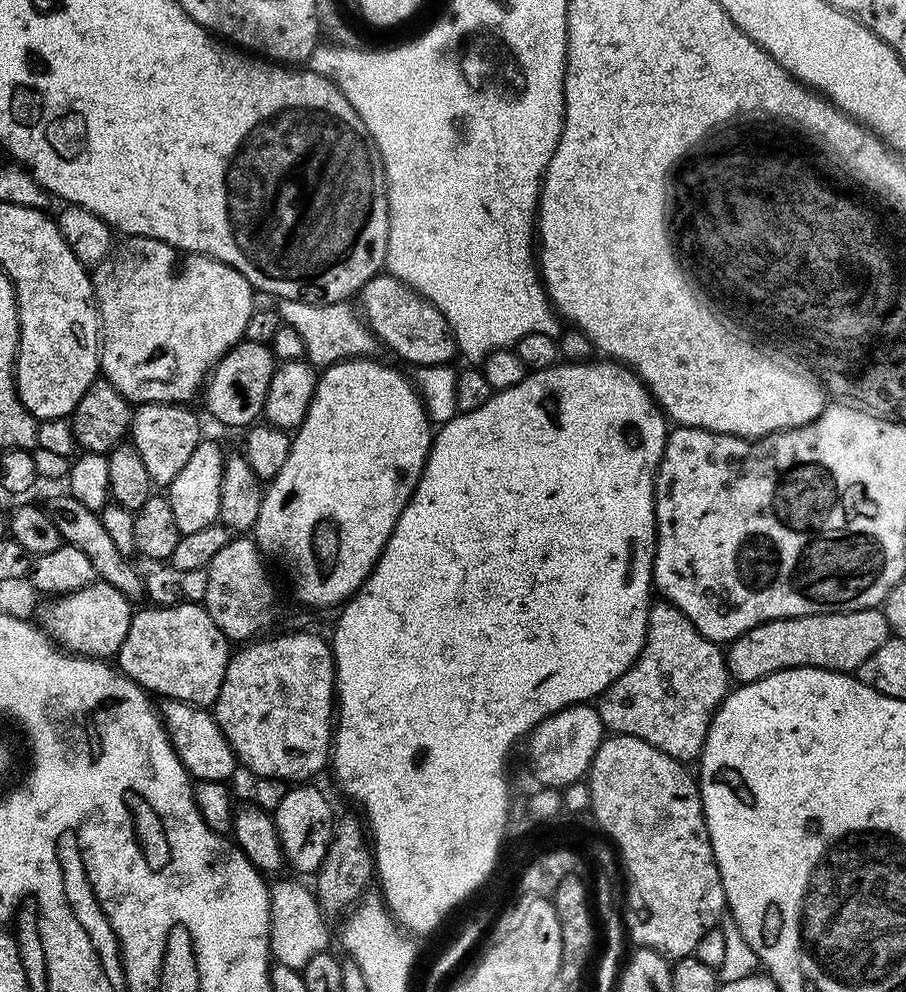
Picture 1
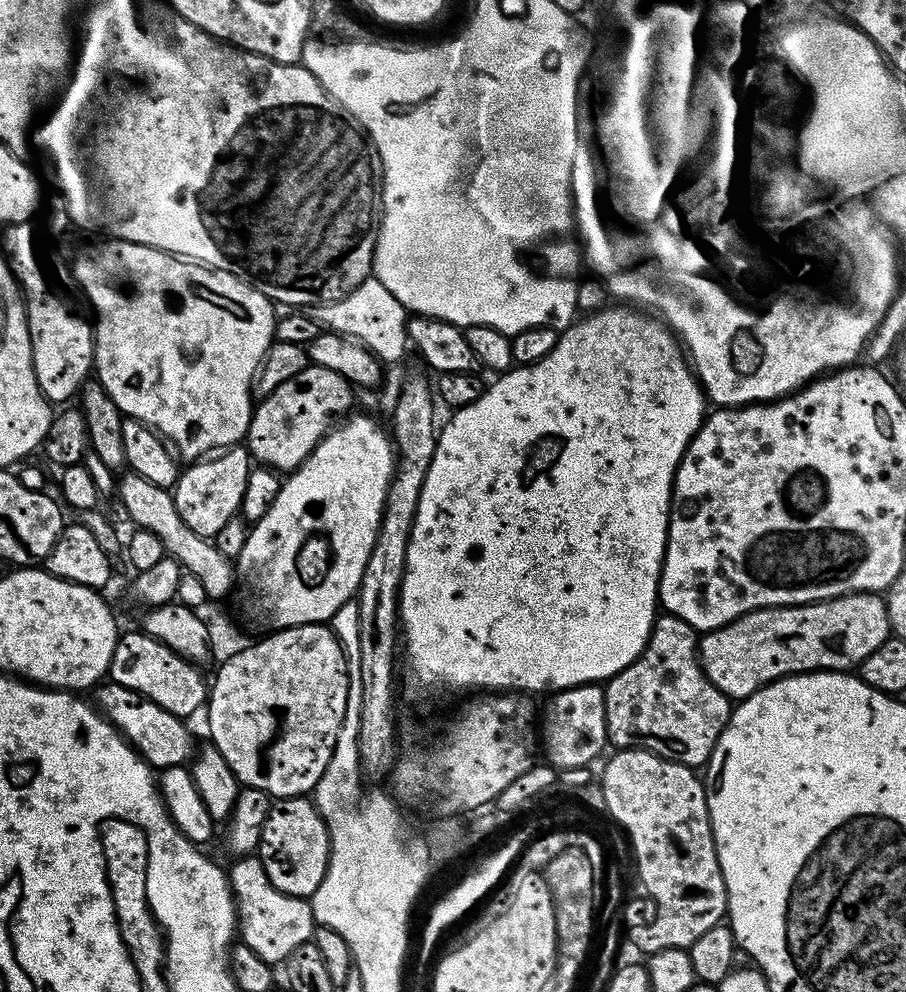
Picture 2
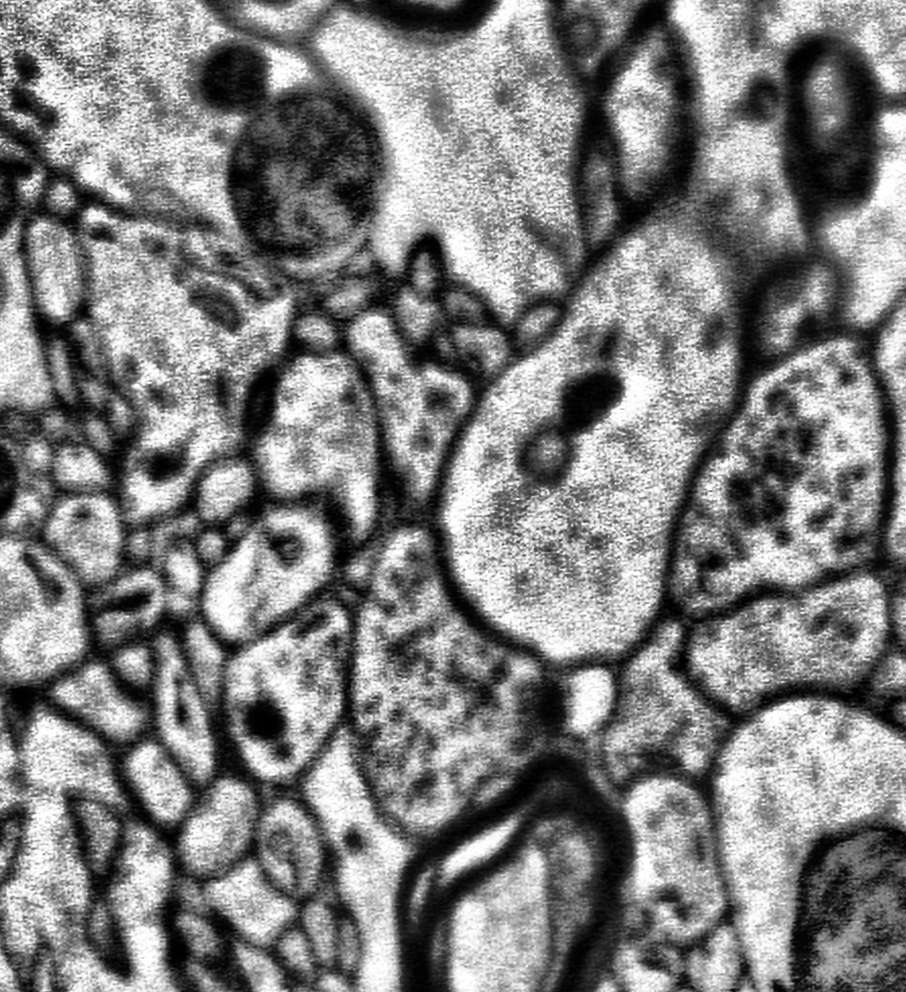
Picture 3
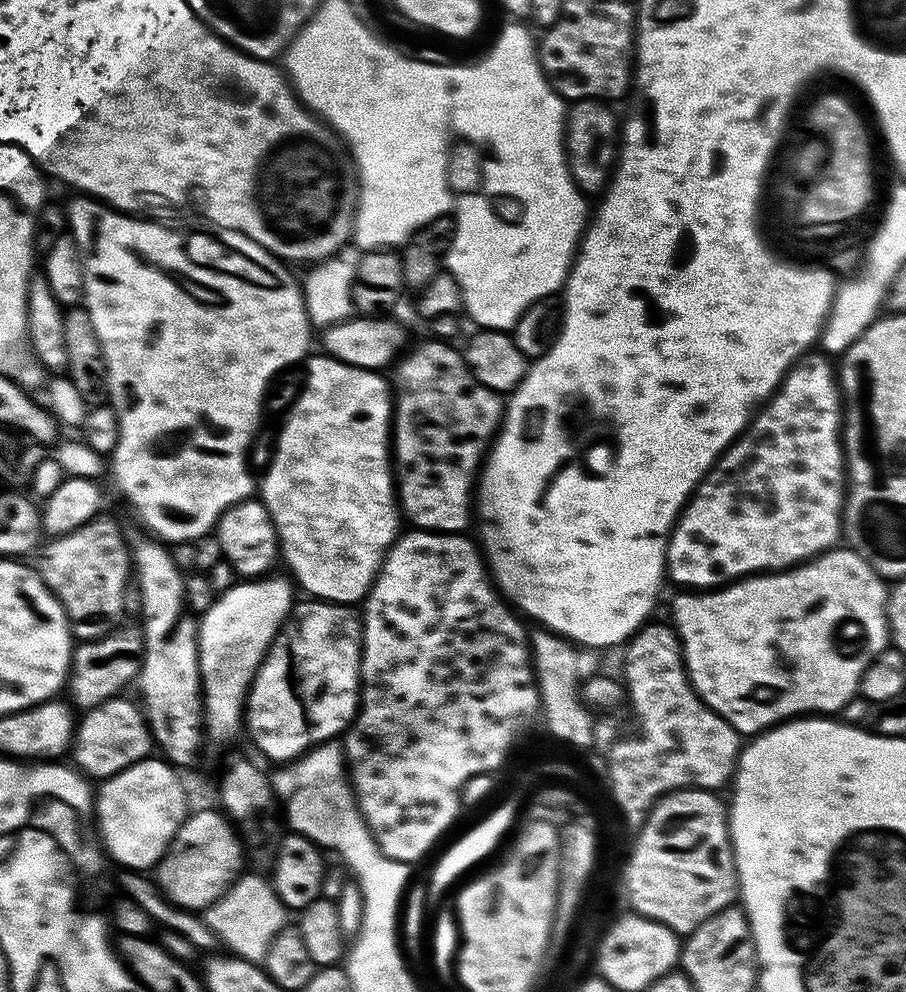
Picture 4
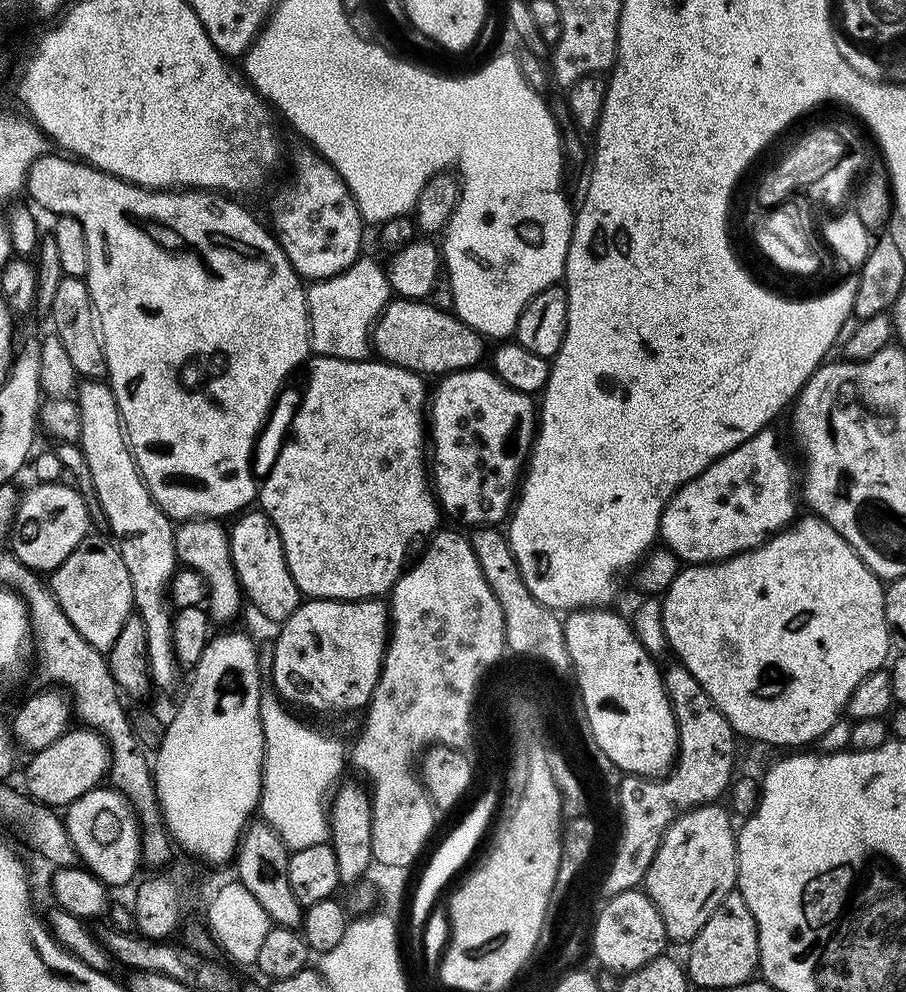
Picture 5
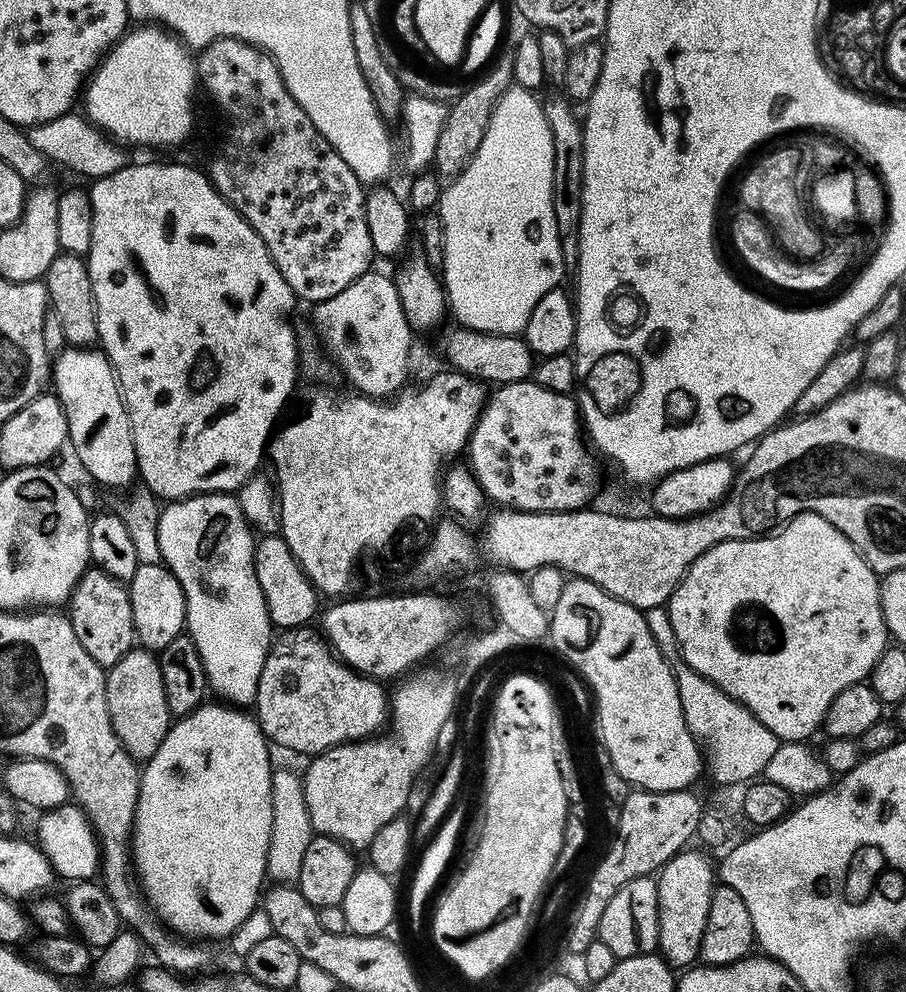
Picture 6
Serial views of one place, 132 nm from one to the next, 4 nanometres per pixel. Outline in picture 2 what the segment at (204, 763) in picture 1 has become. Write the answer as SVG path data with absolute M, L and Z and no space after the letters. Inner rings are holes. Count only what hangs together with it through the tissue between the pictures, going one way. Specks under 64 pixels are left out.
M107 687L99 689L101 690L99 707L103 715L119 728L121 736L140 753L140 758L149 766L156 770L178 768L187 765L193 759L192 732L184 725L187 723L181 717L170 714L170 710L162 710L158 702L150 702L150 698L134 690Z

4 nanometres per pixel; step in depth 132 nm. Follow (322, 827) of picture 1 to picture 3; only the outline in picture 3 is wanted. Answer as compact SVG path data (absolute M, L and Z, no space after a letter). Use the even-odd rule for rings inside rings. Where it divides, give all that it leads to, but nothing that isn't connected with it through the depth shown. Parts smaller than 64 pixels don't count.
M280 800L269 808L267 805L256 829L254 852L255 855L260 855L258 863L272 885L285 894L295 893L300 880L307 876L320 876L324 872L325 837L315 816L303 803L300 804L295 804L292 800Z

